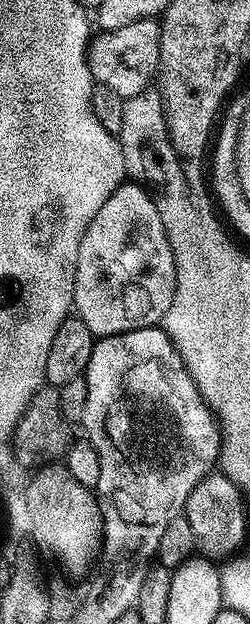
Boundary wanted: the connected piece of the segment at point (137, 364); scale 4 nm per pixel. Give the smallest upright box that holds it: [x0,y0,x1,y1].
[81,326,220,580]

